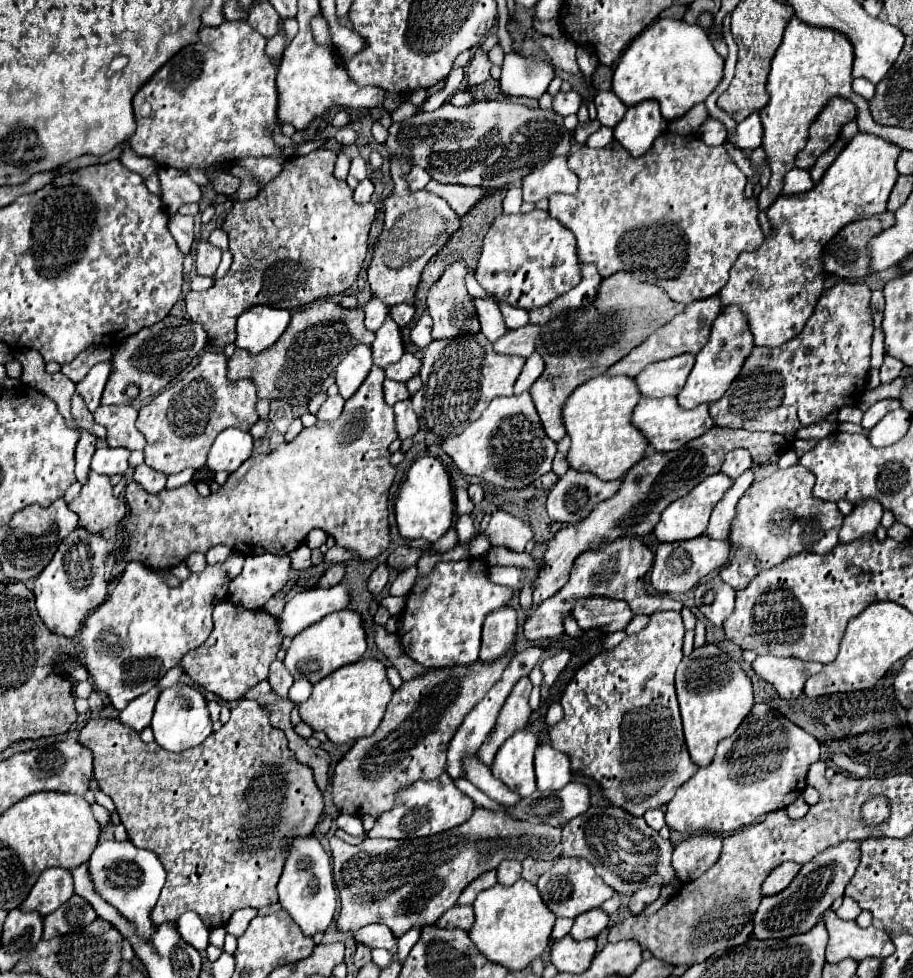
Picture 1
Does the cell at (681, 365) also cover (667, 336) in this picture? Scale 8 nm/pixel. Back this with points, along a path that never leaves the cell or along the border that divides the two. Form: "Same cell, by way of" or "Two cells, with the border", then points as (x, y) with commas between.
Two cells, with the border (633, 378), (650, 363), (686, 353), (695, 355)

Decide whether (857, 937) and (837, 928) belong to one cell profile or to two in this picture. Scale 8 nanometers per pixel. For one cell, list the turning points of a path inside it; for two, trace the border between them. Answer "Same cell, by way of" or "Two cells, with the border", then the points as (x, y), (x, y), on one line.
Same cell, by way of (849, 930)

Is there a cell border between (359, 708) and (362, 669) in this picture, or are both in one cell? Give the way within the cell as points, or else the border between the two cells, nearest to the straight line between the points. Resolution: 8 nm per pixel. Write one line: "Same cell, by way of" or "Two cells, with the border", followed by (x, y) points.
Same cell, by way of (359, 687)

